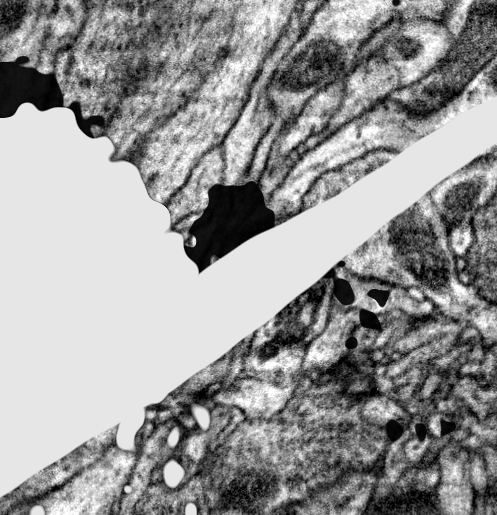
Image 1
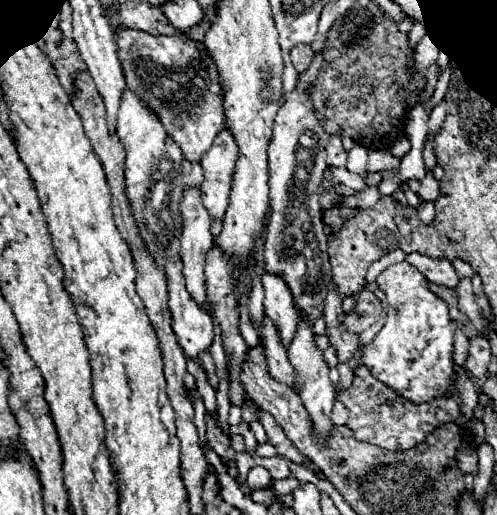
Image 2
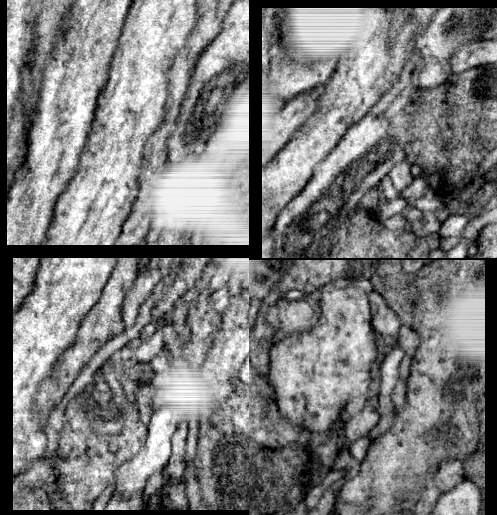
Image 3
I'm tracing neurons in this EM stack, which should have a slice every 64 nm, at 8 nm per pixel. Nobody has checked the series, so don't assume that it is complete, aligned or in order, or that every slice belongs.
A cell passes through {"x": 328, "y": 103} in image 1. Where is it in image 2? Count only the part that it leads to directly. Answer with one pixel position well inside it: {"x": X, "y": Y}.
{"x": 196, "y": 241}

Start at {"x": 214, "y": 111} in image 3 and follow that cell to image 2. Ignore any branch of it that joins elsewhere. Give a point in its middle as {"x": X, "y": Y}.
{"x": 154, "y": 162}

